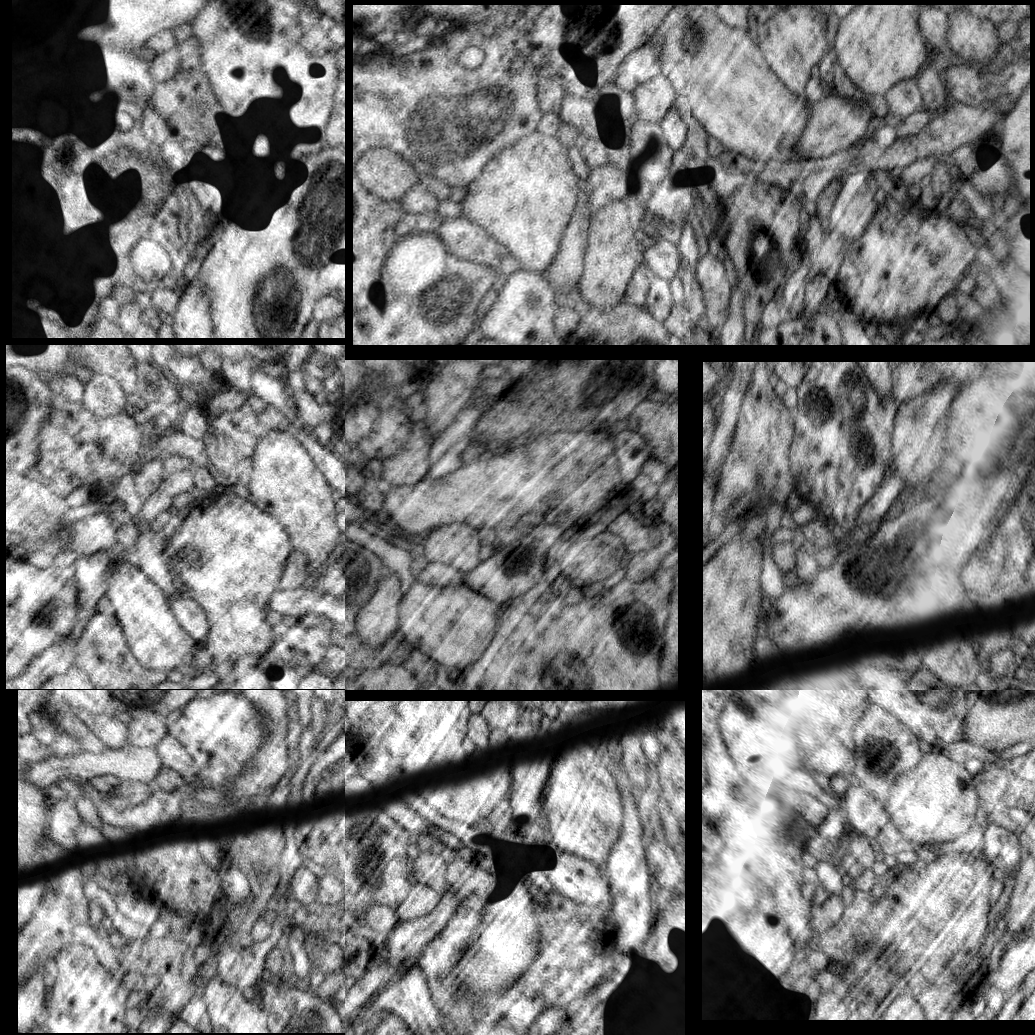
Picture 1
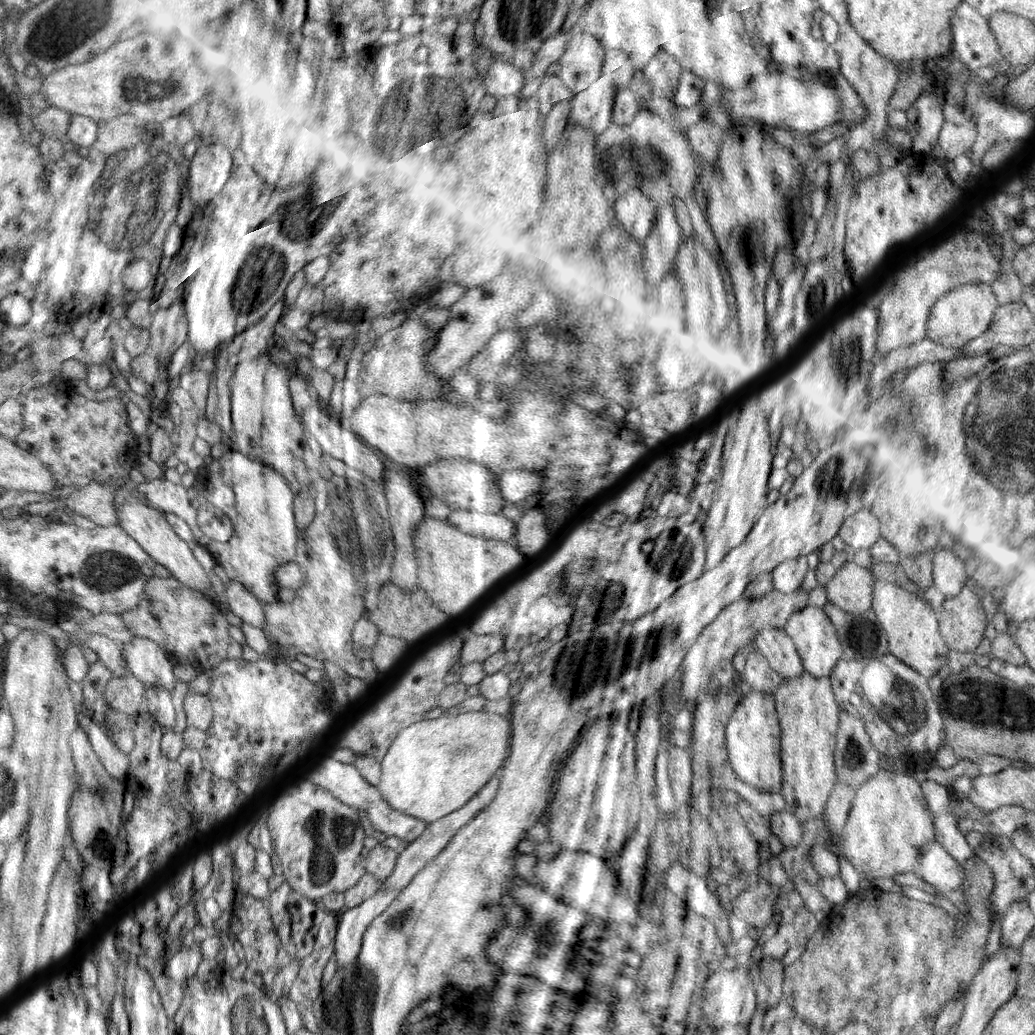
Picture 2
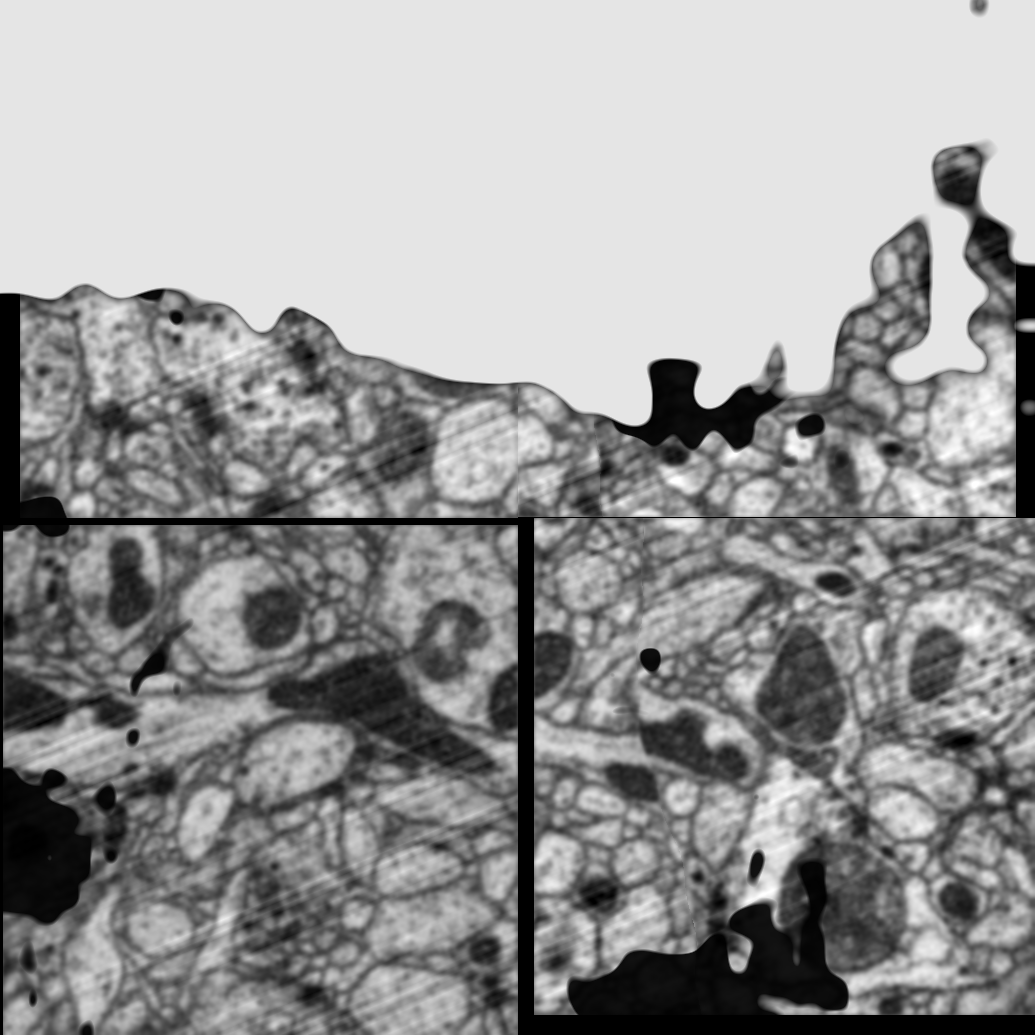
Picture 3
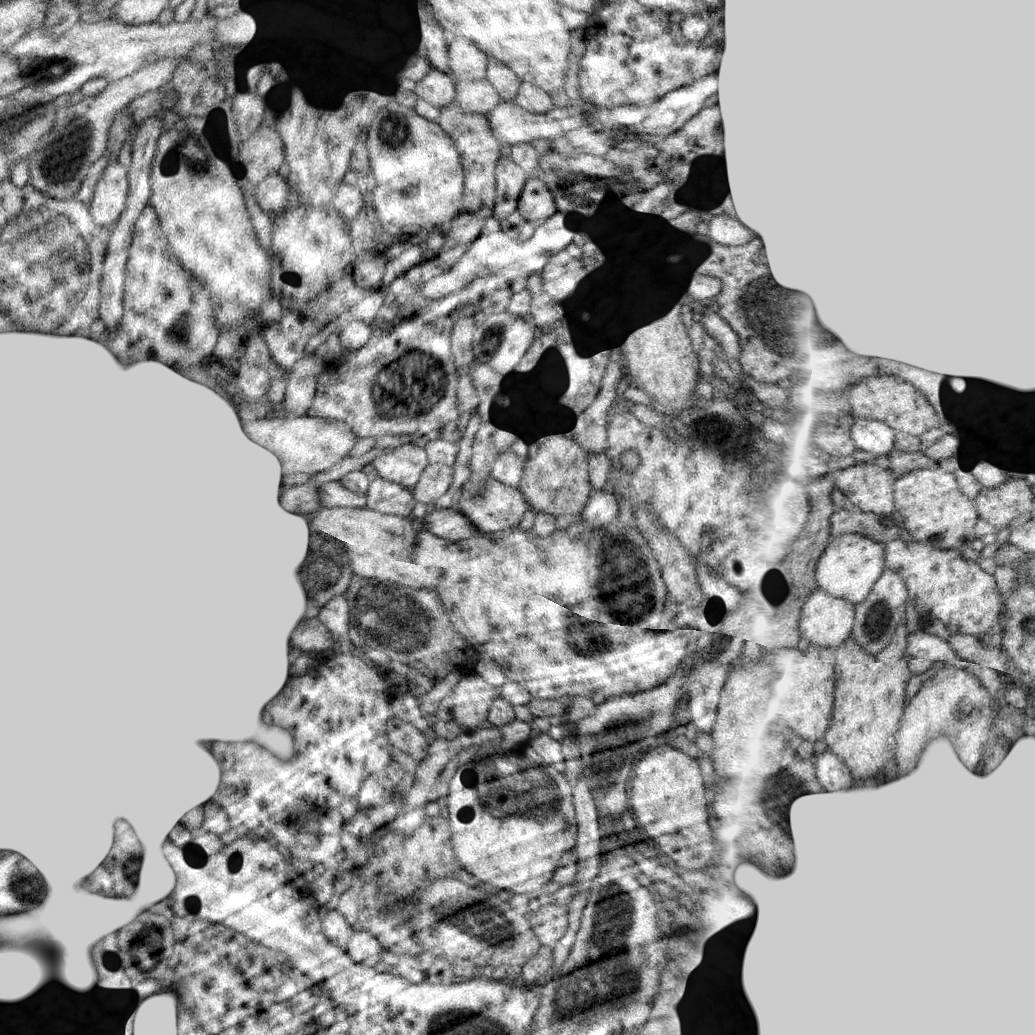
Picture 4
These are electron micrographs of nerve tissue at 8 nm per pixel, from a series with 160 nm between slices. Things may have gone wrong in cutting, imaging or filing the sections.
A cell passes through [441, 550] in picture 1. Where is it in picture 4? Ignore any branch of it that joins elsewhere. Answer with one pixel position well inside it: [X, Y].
[403, 464]

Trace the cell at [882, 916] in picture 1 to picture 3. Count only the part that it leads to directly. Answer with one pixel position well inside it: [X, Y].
[229, 1010]

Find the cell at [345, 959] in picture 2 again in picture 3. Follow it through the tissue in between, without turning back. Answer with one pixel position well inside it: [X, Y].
[161, 680]

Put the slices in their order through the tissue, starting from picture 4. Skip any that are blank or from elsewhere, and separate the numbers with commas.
4, 3, 2, 1

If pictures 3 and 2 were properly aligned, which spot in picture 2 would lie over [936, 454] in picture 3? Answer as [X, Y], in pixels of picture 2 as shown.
[698, 58]

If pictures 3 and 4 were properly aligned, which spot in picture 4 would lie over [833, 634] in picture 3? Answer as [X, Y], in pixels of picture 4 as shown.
[733, 272]

